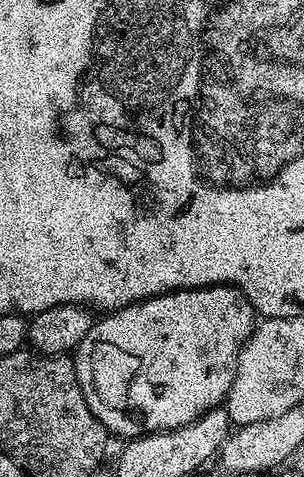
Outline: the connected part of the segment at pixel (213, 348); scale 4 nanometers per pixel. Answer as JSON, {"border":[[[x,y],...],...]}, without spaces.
{"border":[[[233,285],[176,289],[103,314],[74,350],[76,374],[86,403],[109,434],[123,439],[161,433],[194,423],[206,411],[223,406],[234,383],[236,360],[258,324],[256,308]]]}

